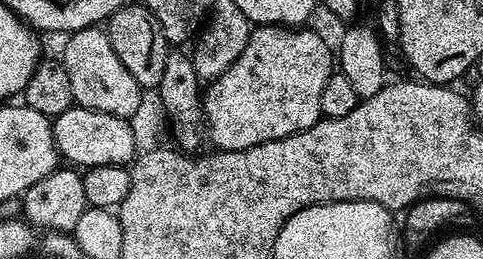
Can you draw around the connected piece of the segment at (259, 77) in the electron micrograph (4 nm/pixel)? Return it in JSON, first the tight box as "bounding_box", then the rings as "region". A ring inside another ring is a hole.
{"bounding_box":[203,24,337,152],"region":[[[261,24],[251,29],[251,37],[241,50],[241,58],[225,70],[216,80],[210,81],[203,92],[203,119],[209,129],[209,140],[221,152],[240,152],[249,146],[292,136],[309,130],[323,116],[321,94],[337,64],[337,56],[323,36],[310,32],[307,26]]]}

